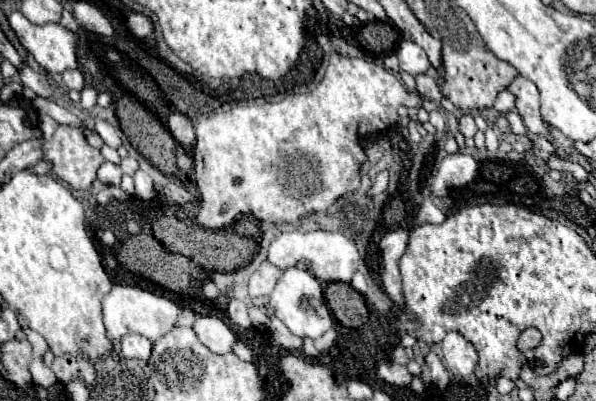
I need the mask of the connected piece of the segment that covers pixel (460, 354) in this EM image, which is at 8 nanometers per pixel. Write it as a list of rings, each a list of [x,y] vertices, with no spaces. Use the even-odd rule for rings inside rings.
[[[450,331],[444,337],[442,353],[444,353],[446,369],[456,377],[472,375],[478,365],[478,353],[474,345],[468,339],[464,339],[458,331]]]

